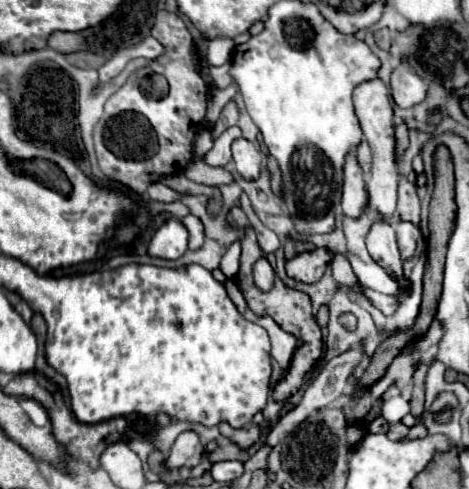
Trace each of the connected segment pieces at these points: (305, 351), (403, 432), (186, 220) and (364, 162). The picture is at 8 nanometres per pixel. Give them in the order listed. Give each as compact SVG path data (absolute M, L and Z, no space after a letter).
M231 207L231 211L229 211L229 221L231 221L235 227L245 227L245 229L247 229L245 237L241 239L241 243L243 243L243 253L241 253L241 267L239 267L239 273L237 273L237 277L235 277L235 283L237 283L237 287L241 289L241 293L243 293L243 297L245 297L249 309L251 309L255 315L269 315L269 317L273 317L279 327L287 329L287 333L291 333L291 335L295 335L295 337L299 339L299 349L297 349L295 355L293 355L293 361L291 361L289 371L283 375L283 379L281 379L281 381L275 385L275 389L273 389L273 399L279 401L279 403L283 403L283 401L287 401L293 393L299 391L299 387L301 387L303 381L305 381L307 371L311 371L311 369L315 367L315 363L321 359L321 355L323 355L321 329L319 329L319 325L317 325L317 321L315 321L315 317L313 317L313 313L311 313L311 299L309 299L309 295L299 293L299 291L295 291L295 289L289 289L283 281L275 281L273 287L271 287L271 291L261 291L261 289L253 283L253 265L255 265L261 257L265 257L265 253L259 249L255 231L249 227L247 215L243 213L241 207Z
M397 422L390 425L390 428L386 433L386 435L392 441L399 441L401 439L405 439L405 441L415 441L415 439L407 440L406 436L408 435L408 433L409 433L409 428L406 427L401 422Z
M187 215L181 221L183 221L185 229L189 231L189 249L191 251L199 249L203 245L203 223L201 223L201 219L195 215Z
M361 141L357 145L357 159L359 159L359 165L361 165L363 171L371 169L371 149L369 149L367 141Z

